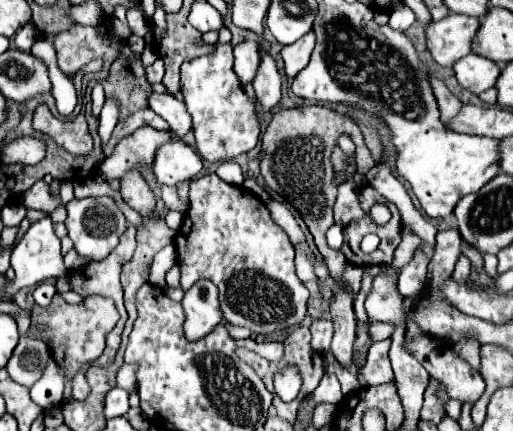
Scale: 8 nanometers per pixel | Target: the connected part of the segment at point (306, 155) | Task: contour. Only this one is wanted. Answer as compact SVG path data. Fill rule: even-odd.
M300 107L300 109L282 109L274 113L266 133L262 135L262 151L264 157L260 161L260 173L270 189L280 193L290 205L294 205L308 225L318 251L322 253L330 277L338 279L346 257L340 251L334 251L326 245L326 229L334 225L332 207L336 201L336 185L332 183L334 171L330 163L330 153L336 147L336 139L340 133L348 133L356 143L356 163L358 169L370 171L374 167L372 155L364 145L364 137L358 125L344 113L338 113L330 107Z

